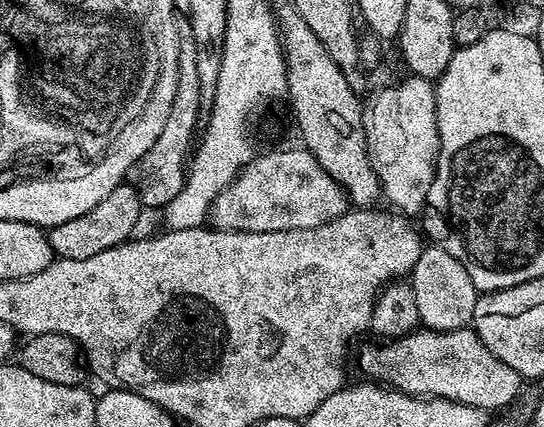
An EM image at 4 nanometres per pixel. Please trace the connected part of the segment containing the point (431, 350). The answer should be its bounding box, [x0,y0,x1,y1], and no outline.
[357,327,523,410]

